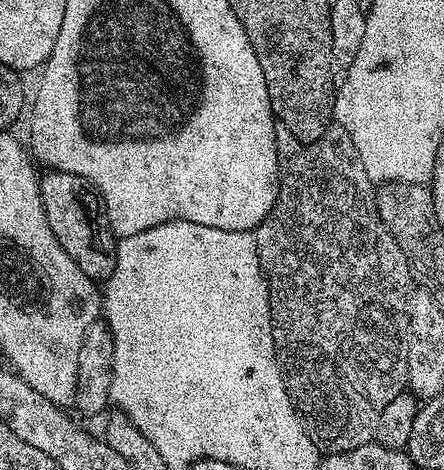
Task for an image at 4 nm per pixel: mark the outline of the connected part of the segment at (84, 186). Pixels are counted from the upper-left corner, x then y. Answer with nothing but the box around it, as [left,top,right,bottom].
[39,170,118,283]

